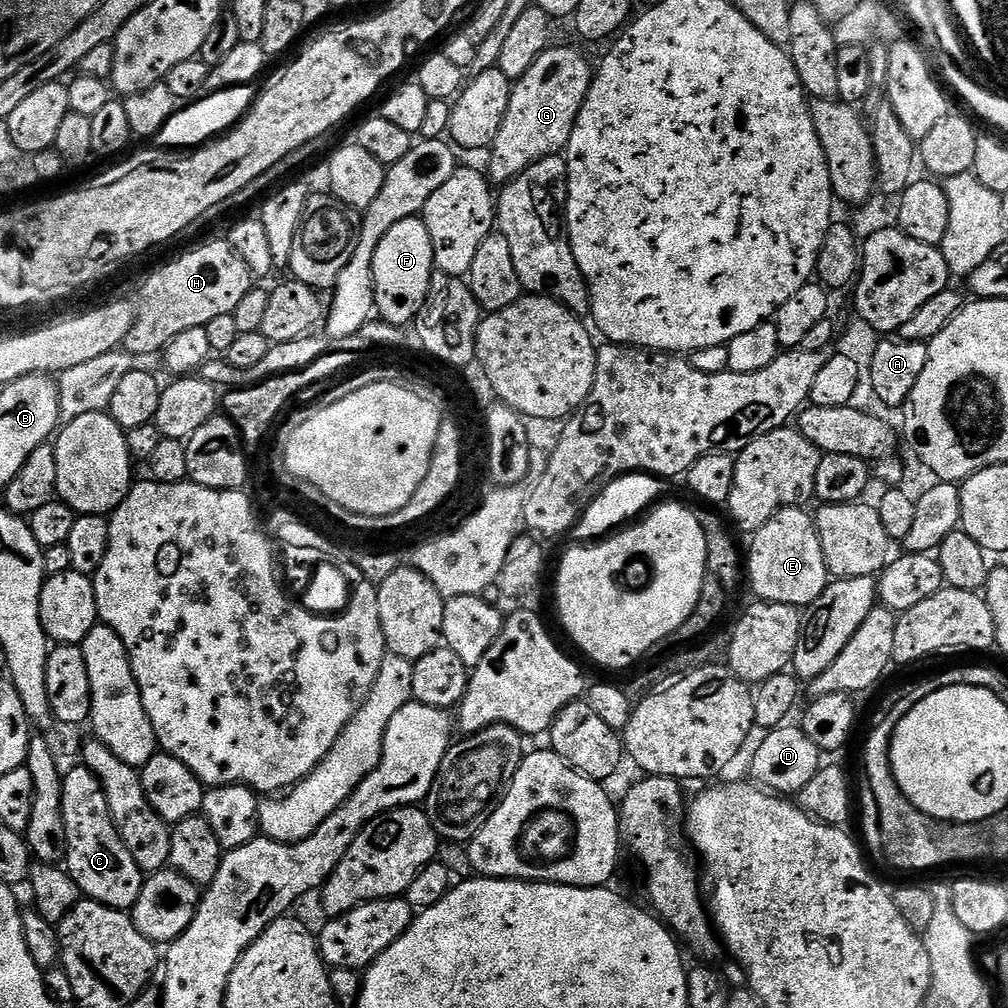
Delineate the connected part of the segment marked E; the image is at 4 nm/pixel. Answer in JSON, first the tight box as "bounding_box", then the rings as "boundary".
{"bounding_box":[746,506,830,609],"boundary":[[[797,506],[775,512],[751,537],[752,549],[746,552],[746,580],[752,583],[759,599],[768,604],[791,604],[803,609],[812,605],[830,583],[815,519],[804,510]]]}

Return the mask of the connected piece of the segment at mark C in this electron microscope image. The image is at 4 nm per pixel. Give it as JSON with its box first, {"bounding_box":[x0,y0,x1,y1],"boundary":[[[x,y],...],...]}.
{"bounding_box":[62,766,146,910],"boundary":[[[77,766],[63,773],[62,814],[68,839],[66,870],[87,899],[111,908],[130,910],[136,905],[146,879],[130,850],[126,850],[100,780],[93,772]]]}

